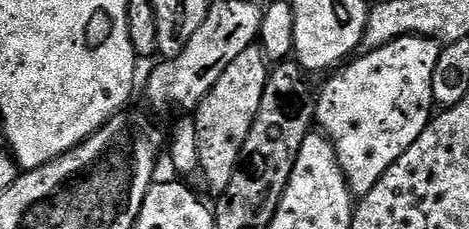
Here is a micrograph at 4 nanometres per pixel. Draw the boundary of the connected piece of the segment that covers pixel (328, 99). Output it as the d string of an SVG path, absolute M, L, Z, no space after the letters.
M407 35L382 45L382 49L357 54L318 91L314 123L331 141L353 196L370 193L382 173L427 129L434 115L434 65L438 65L441 50L434 39Z

